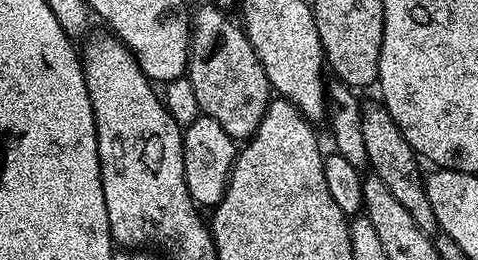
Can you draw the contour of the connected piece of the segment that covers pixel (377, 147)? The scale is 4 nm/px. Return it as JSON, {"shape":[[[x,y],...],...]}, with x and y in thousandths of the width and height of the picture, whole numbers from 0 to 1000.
{"shape":[[[799,400],[762,404],[757,446],[755,496],[757,535],[764,538],[768,638],[782,669],[797,677],[797,696],[812,715],[814,738],[822,738],[822,758],[856,812],[864,846],[872,846],[872,877],[881,877],[891,900],[908,904],[914,873],[906,831],[906,785],[897,785],[889,669],[887,658],[877,658],[881,623],[868,577],[847,538],[847,523]]]}

